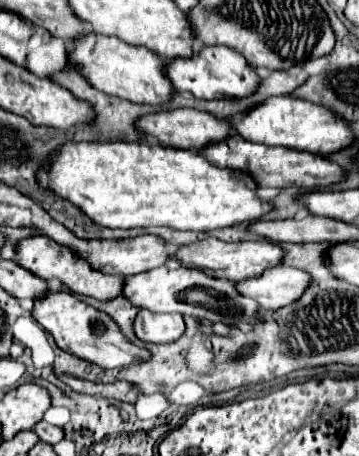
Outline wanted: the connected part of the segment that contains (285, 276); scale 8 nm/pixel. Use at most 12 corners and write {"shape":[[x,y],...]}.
{"shape":[[282,266],[236,284],[264,310],[300,300],[312,276]]}

